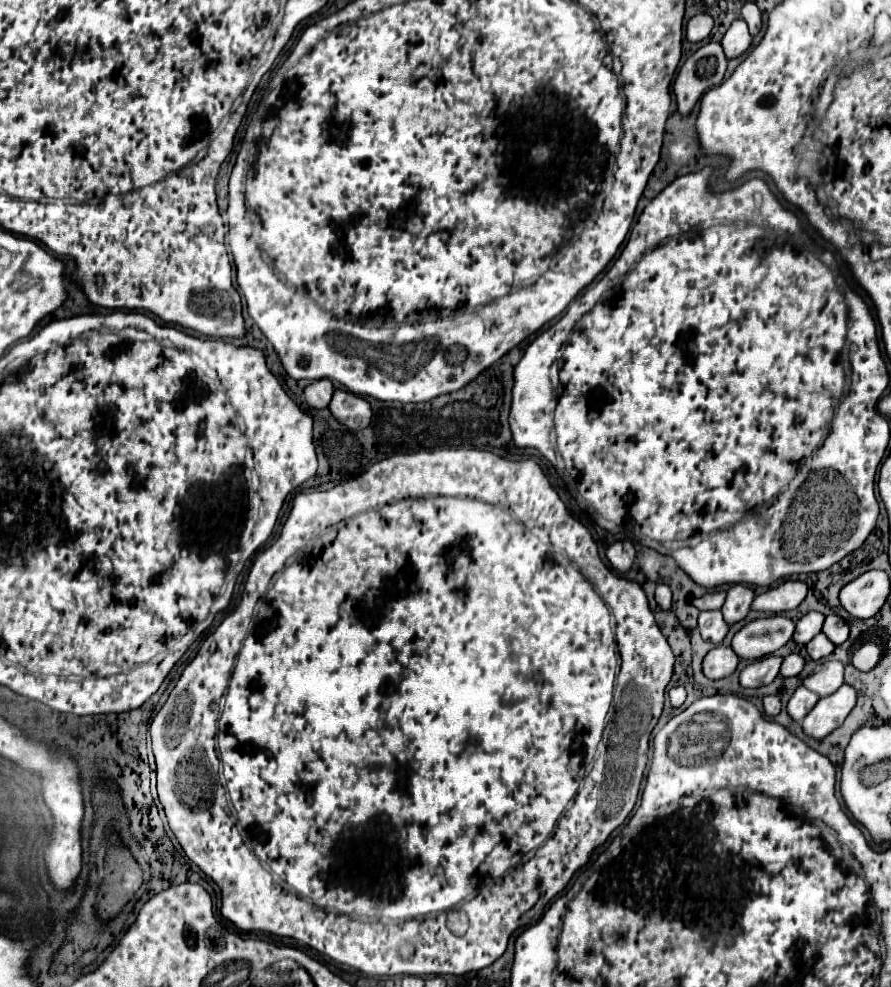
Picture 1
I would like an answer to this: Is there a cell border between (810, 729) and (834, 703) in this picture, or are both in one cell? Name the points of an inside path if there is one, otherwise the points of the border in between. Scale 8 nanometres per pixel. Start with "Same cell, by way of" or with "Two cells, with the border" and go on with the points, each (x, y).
Same cell, by way of (823, 718)

